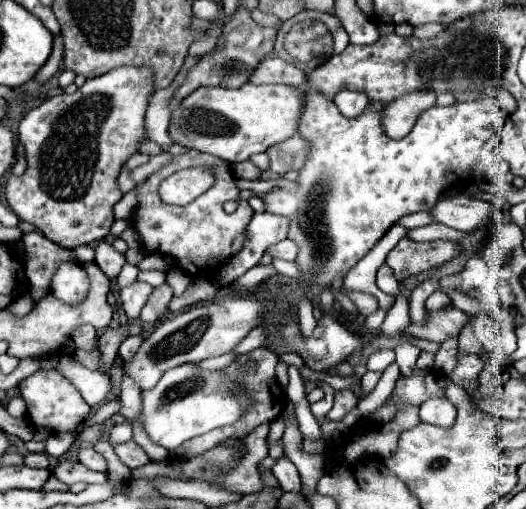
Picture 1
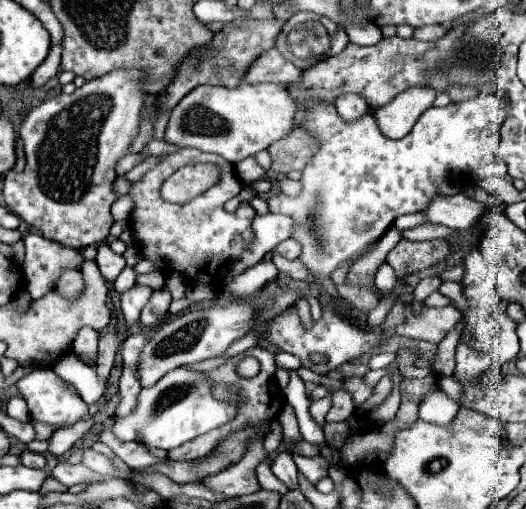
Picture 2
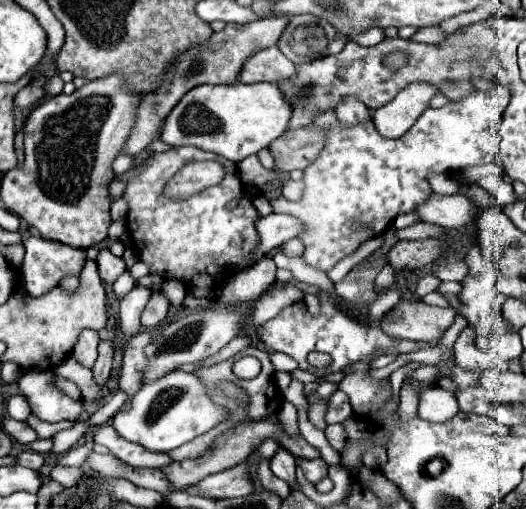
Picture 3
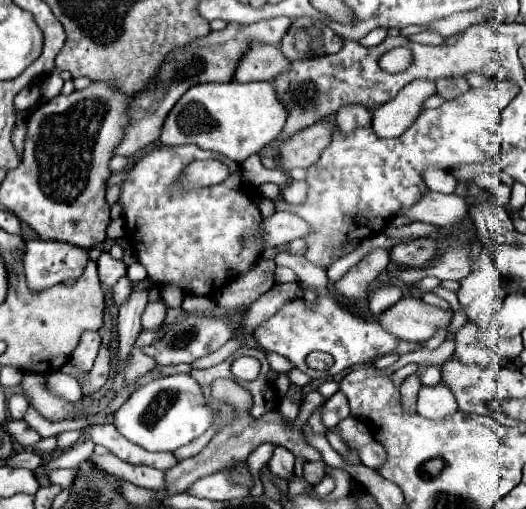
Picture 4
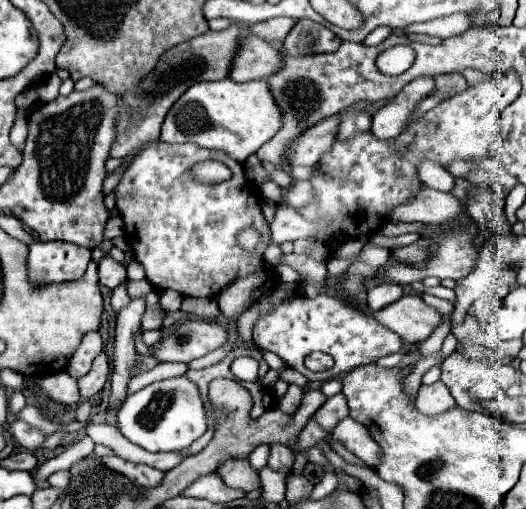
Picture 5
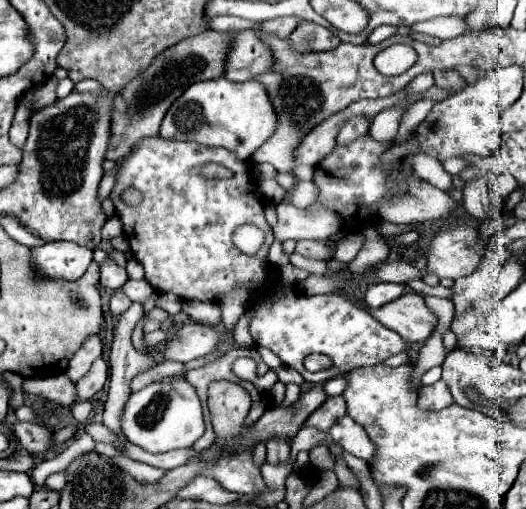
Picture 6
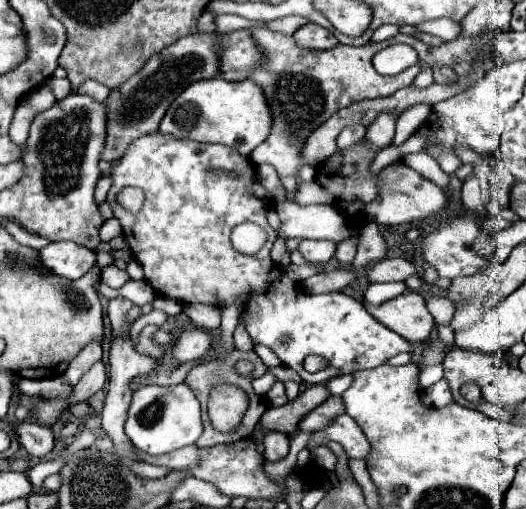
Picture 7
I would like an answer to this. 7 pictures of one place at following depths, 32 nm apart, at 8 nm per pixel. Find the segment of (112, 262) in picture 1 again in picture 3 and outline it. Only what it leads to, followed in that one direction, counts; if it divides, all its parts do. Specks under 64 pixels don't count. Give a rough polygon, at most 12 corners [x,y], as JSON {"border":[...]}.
{"border":[[102,248],[96,264],[106,284],[126,270],[122,258]]}

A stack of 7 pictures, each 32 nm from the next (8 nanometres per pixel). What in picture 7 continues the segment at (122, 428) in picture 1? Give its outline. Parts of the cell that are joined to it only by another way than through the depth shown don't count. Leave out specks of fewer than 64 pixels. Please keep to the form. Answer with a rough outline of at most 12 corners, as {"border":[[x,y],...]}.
{"border":[[188,384],[136,390],[124,422],[152,456],[202,436]]}

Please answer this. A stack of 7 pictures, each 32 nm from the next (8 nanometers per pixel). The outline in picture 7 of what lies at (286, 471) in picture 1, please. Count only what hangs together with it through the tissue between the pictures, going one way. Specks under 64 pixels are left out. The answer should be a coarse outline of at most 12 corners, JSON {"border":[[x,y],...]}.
{"border":[[270,432],[264,458],[278,462],[288,454],[288,436]]}

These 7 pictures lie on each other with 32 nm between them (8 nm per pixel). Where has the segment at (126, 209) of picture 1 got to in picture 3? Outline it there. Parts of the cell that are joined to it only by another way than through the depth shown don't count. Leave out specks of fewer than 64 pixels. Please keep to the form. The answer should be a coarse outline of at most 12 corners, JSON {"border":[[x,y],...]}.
{"border":[[124,198],[112,202],[112,220],[124,220],[128,202]]}

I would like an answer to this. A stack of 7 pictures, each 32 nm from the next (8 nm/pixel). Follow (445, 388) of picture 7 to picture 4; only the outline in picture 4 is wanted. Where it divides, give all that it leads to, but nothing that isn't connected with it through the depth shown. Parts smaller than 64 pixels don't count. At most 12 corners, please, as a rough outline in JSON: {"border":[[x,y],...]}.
{"border":[[422,386],[418,414],[442,420],[458,410],[450,388]]}

